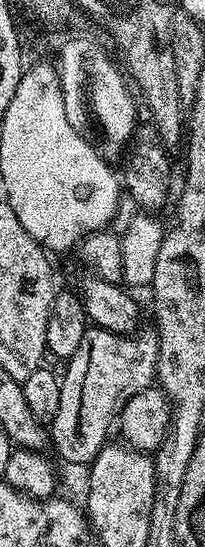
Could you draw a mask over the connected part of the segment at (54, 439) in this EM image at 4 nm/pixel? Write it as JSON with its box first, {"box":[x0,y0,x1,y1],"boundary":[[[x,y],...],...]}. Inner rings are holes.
{"box":[50,327,160,465],"boundary":[[[89,327],[82,346],[67,360],[65,368],[68,369],[62,372],[60,381],[62,402],[58,414],[50,421],[50,444],[56,447],[63,463],[91,465],[109,443],[108,431],[113,430],[126,404],[139,392],[153,387],[160,337],[152,330],[143,332],[119,336]]]}

